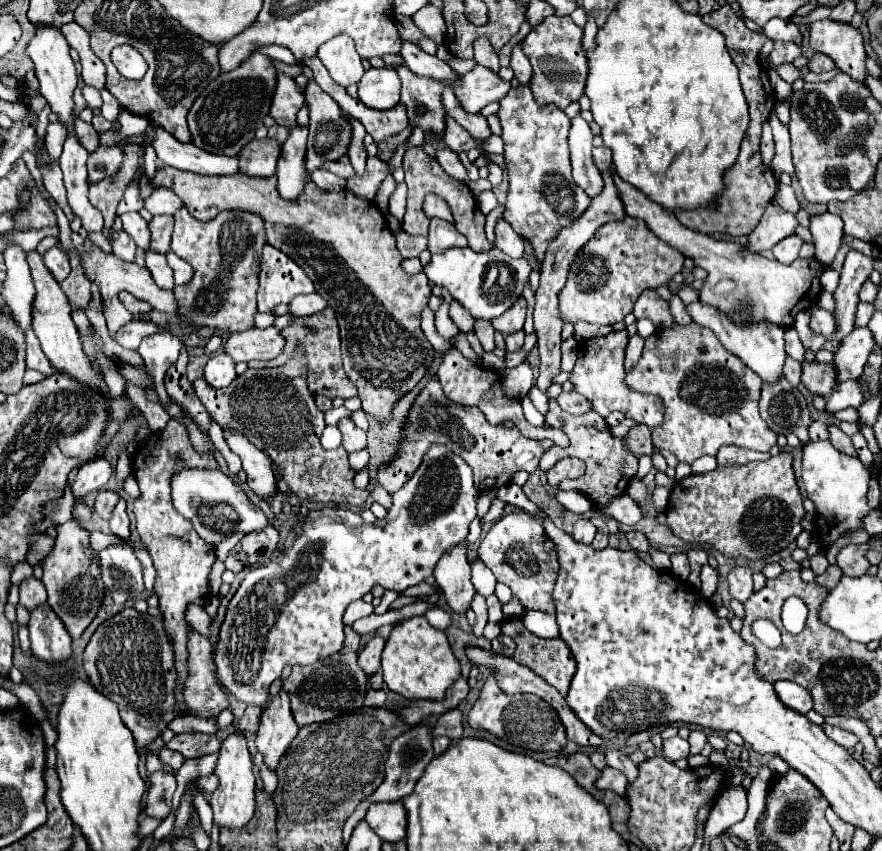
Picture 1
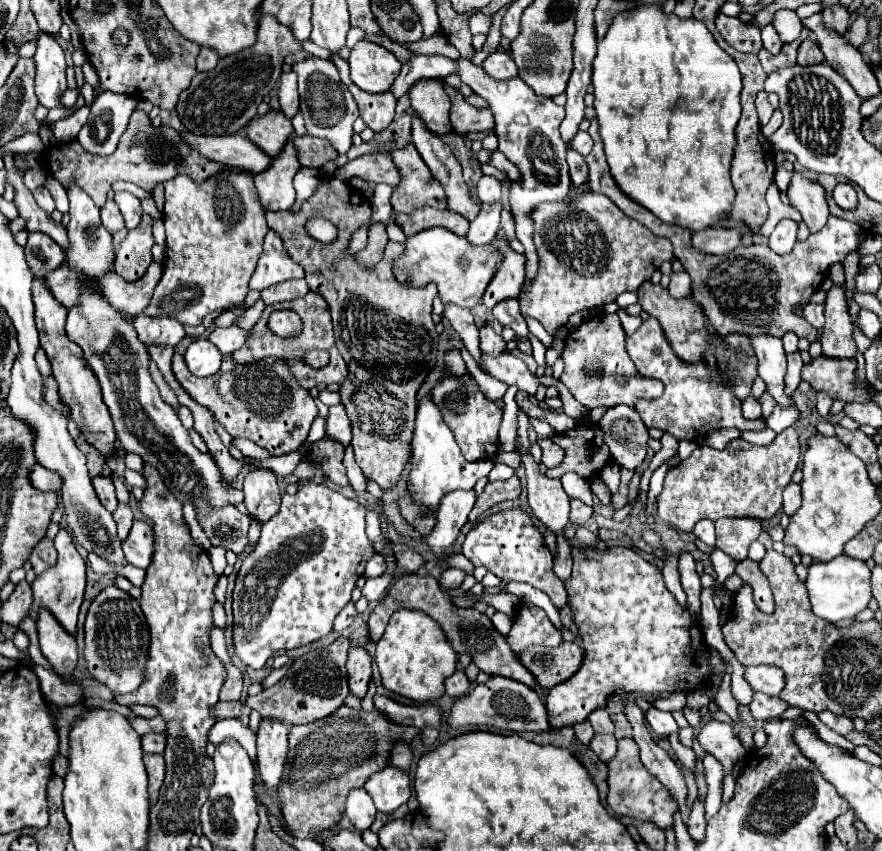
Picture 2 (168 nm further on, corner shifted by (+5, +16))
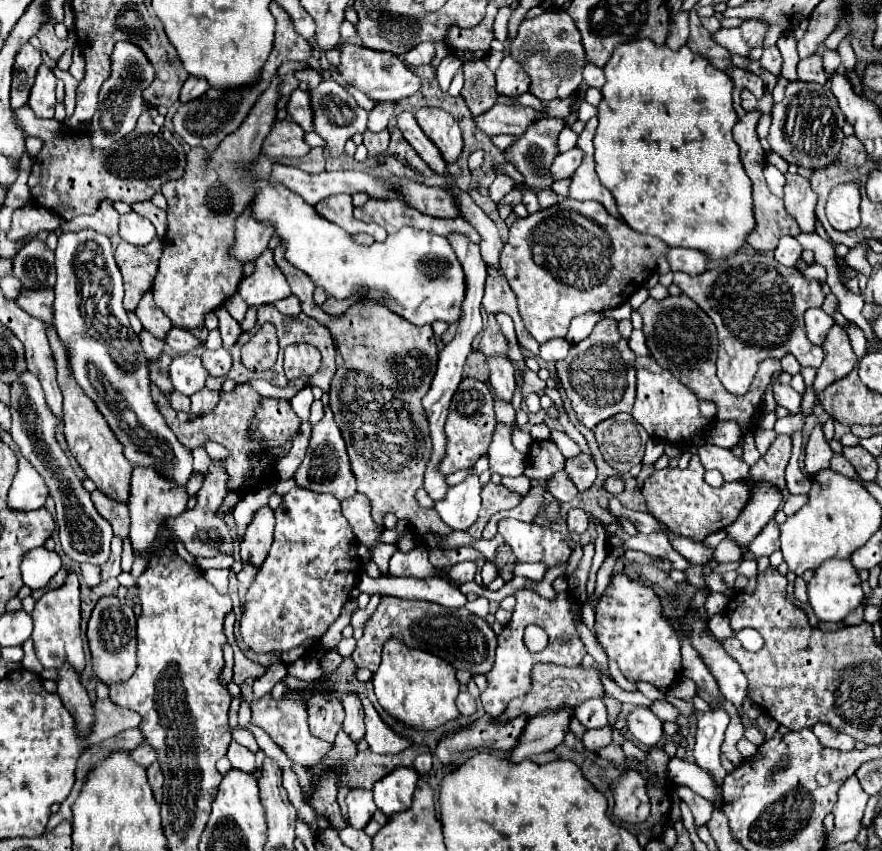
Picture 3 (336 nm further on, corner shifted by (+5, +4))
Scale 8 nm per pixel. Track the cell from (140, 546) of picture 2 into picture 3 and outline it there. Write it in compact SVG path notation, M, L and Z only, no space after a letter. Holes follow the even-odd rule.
M140 466L134 468L132 484L130 484L130 500L128 500L130 518L132 518L130 542L132 542L132 550L134 550L134 564L132 564L134 578L138 578L138 576L142 576L142 572L146 572L146 564L148 564L146 554L156 540L162 520L166 520L168 516L180 516L186 510L186 502L188 502L186 488L174 486L172 482L168 482L166 478L156 474L154 468L140 468Z

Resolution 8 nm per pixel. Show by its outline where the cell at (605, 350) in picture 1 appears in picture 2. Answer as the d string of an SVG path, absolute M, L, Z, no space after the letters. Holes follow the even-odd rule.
M600 314L586 320L580 328L568 334L564 342L564 374L560 382L574 394L574 398L588 410L598 406L628 404L634 406L640 398L658 398L662 384L658 380L642 378L626 352L626 334L618 320L618 314Z

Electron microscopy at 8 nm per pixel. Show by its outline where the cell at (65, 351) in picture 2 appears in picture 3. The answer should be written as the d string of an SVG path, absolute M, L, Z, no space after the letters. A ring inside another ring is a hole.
M54 326L46 328L46 336L56 360L56 370L58 370L58 386L62 390L64 396L64 434L66 434L66 442L68 448L72 452L72 456L78 460L78 464L82 466L82 470L88 474L90 480L96 482L98 490L104 492L110 498L116 500L128 500L128 490L130 490L130 474L132 474L132 464L124 458L122 454L122 444L116 440L114 432L108 428L104 416L98 412L96 404L86 396L86 392L80 390L78 382L72 378L72 368L68 362L68 354L64 350L64 344L60 342L58 334L54 332Z

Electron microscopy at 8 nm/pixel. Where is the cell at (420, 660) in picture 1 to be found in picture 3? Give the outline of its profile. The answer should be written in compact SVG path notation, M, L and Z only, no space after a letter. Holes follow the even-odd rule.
M386 640L382 650L382 662L372 676L372 684L378 704L396 720L408 726L432 730L448 720L458 718L460 714L456 708L458 680L454 666L446 664L442 658L430 652L408 648L406 644L402 644L402 640Z

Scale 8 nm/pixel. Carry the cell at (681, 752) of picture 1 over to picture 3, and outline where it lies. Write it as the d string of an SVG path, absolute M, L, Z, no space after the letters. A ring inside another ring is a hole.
M636 708L628 714L628 732L642 744L654 748L664 736L662 720L650 708Z

